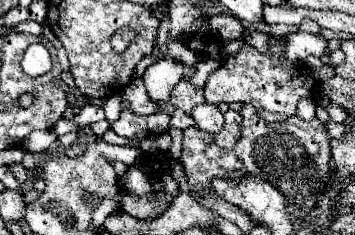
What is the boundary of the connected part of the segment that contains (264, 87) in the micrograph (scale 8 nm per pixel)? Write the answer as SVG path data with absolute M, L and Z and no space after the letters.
M272 43L270 53L258 53L254 47L244 45L238 55L228 57L228 63L224 63L220 69L216 69L204 87L204 99L206 103L218 105L218 103L252 103L262 119L268 123L282 121L296 113L296 103L302 97L316 95L318 87L316 81L310 77L310 71L306 65L290 65L280 63L278 55L282 53L280 43Z

